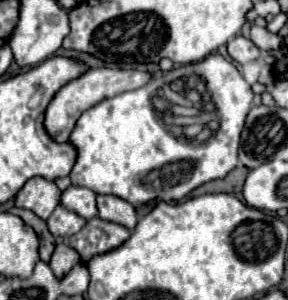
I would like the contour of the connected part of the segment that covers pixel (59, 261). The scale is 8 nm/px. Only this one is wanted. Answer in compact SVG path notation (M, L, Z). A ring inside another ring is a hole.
M58 244L56 250L54 250L54 254L52 254L52 258L50 258L50 268L52 268L54 276L56 276L56 278L66 276L66 274L72 270L74 264L78 264L76 250L68 248L66 244Z

